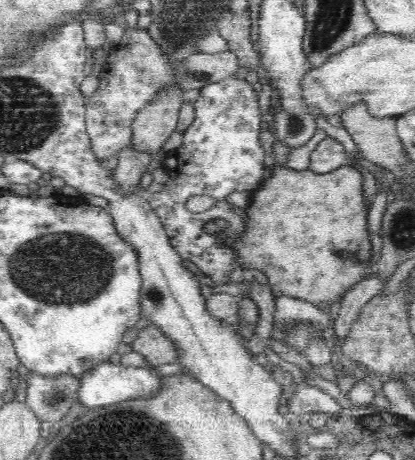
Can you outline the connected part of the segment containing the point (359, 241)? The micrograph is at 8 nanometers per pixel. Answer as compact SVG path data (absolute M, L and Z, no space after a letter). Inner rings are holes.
M346 165L328 173L317 174L312 170L296 173L290 169L274 169L274 175L266 179L262 189L252 197L248 211L248 231L242 243L236 243L242 267L262 271L265 282L275 299L294 297L312 303L320 310L328 311L335 301L360 281L371 275L372 246L368 230L368 206L364 200L362 174L352 165Z

